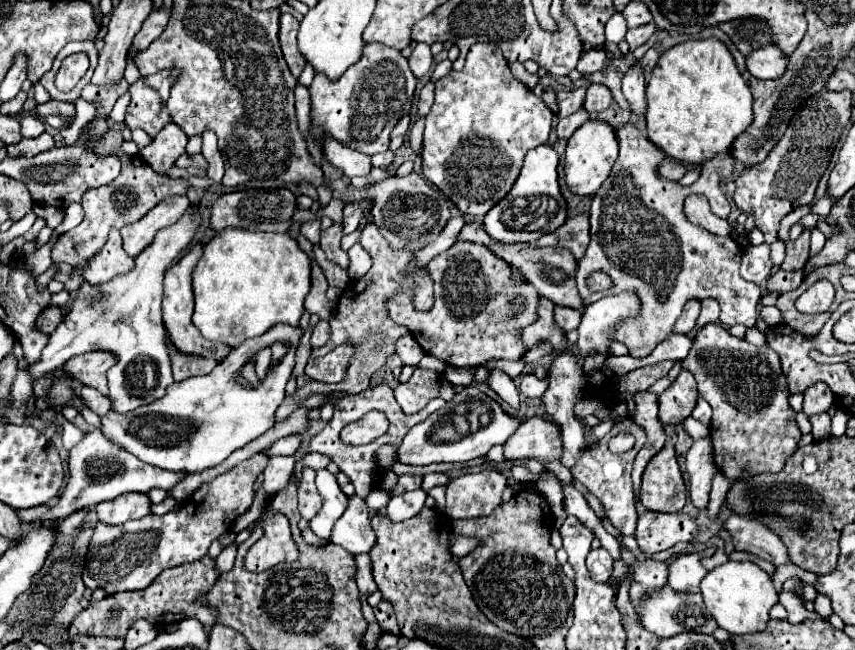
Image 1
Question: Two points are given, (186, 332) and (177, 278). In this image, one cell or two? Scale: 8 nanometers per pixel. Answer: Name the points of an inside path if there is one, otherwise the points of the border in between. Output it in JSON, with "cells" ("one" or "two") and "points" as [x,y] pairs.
{"cells":"one","points":[[170,308]]}

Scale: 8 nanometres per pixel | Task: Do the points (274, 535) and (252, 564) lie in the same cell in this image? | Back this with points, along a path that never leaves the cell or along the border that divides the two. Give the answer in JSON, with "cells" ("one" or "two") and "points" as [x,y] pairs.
{"cells":"one","points":[[252,562]]}

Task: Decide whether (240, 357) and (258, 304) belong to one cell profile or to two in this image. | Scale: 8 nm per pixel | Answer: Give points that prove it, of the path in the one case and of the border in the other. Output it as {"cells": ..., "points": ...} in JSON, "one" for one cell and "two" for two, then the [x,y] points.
{"cells":"two","points":[[232,349],[240,346],[248,339],[266,334],[267,330],[270,330],[274,325],[278,325],[279,322],[291,326],[299,325]]}

